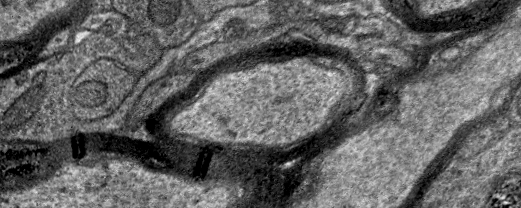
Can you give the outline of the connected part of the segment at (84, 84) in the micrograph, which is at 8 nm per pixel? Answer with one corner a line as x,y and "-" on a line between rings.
101,58
90,64
75,80
70,97
72,111
79,120
95,120
112,114
130,94
138,74
126,69
115,61

